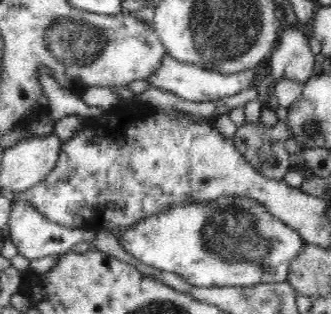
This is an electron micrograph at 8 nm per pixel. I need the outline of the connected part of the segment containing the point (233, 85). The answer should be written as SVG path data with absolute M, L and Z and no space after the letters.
M166 55L164 56L162 63L160 63L160 69L148 79L148 83L156 89L173 93L184 101L204 103L204 101L224 99L250 88L250 85L253 85L256 76L256 68L251 68L250 70L234 74L222 74L214 70L204 69L200 66L186 64L183 61L174 59L171 55Z

